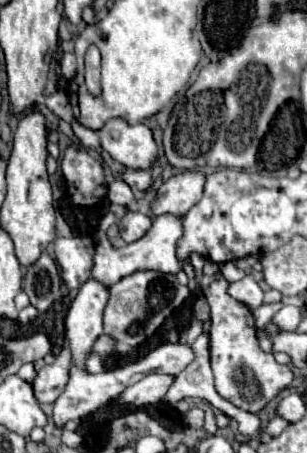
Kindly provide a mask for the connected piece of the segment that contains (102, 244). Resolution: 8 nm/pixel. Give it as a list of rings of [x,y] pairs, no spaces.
[[[160,215],[154,219],[152,227],[144,237],[138,241],[124,245],[124,247],[114,247],[104,233],[96,233],[96,253],[94,253],[94,265],[92,265],[92,279],[100,279],[104,287],[110,287],[112,283],[118,283],[122,277],[132,275],[134,271],[160,271],[160,273],[172,273],[176,275],[180,271],[180,261],[176,257],[176,241],[182,237],[182,219],[174,215]]]

